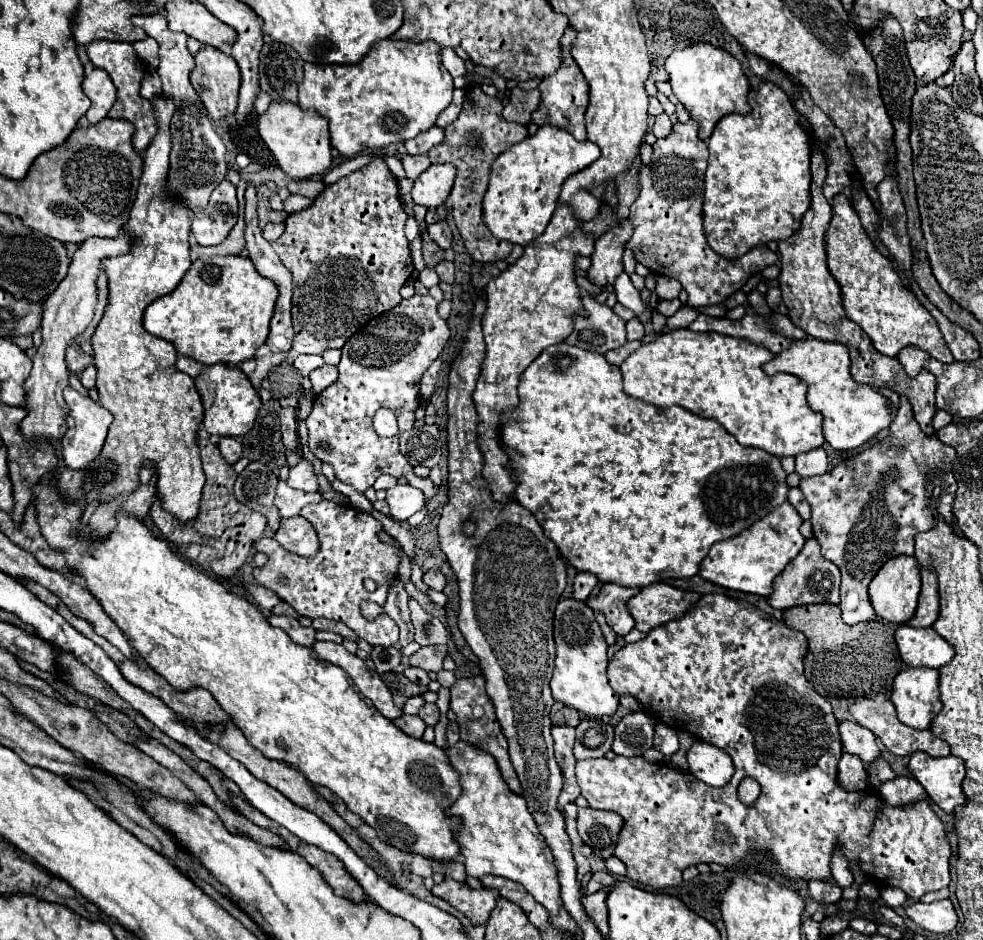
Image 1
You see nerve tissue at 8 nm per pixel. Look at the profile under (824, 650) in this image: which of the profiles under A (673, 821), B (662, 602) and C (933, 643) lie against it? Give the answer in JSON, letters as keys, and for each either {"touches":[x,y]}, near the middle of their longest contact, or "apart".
{"A":{"touches":[804,657]},"B":"apart","C":{"touches":[897,648]}}

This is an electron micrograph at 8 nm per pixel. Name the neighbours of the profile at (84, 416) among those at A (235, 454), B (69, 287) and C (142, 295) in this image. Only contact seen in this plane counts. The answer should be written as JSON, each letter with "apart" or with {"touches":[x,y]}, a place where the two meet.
{"A":"apart","B":{"touches":[66,413]},"C":{"touches":[105,436]}}

